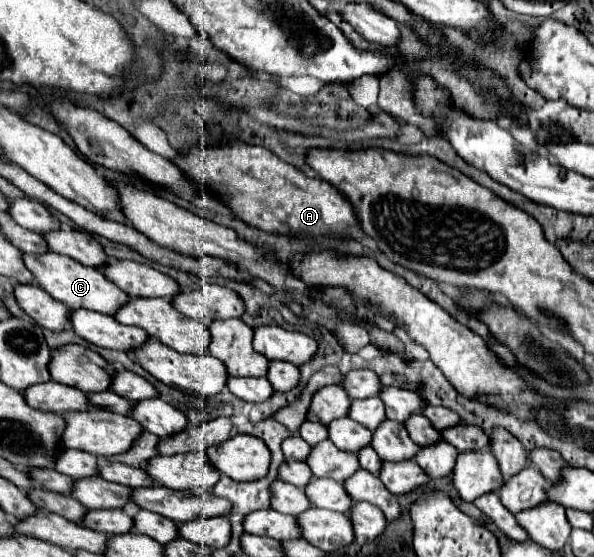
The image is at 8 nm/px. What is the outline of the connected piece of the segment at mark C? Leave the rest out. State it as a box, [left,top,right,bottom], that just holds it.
[23,250,129,316]

